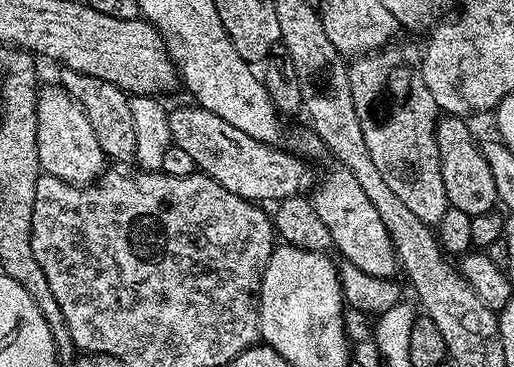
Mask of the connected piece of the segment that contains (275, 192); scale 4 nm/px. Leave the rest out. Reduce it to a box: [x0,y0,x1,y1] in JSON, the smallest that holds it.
[167,106,308,202]

